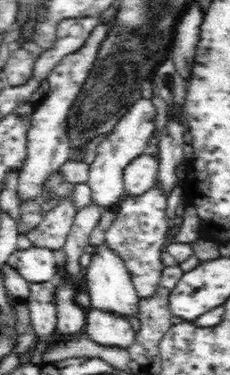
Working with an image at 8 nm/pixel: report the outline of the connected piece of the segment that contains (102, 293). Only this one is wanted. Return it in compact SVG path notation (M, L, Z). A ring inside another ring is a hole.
M101 244L97 252L92 255L91 262L85 268L82 278L85 281L87 292L89 292L90 306L101 311L111 311L114 315L130 319L138 316L140 297L132 284L130 271L126 268L120 255Z

